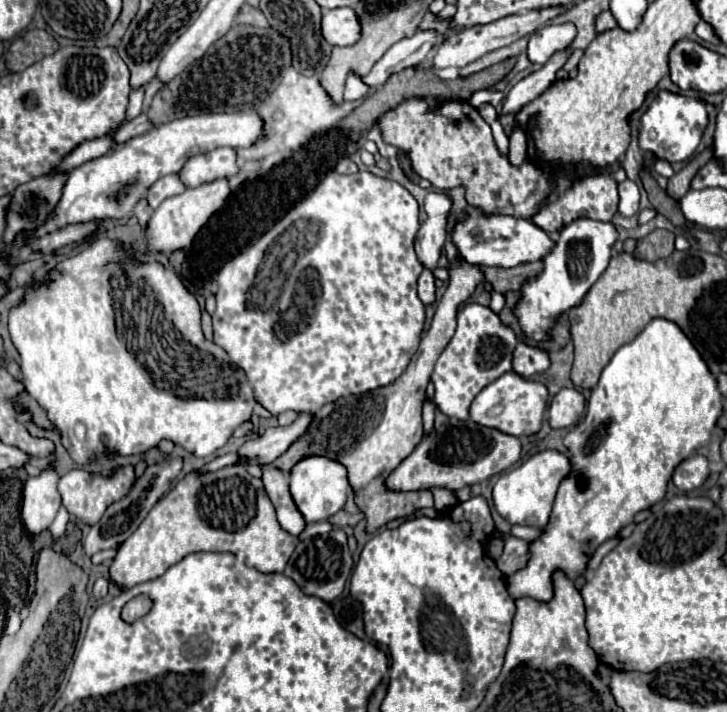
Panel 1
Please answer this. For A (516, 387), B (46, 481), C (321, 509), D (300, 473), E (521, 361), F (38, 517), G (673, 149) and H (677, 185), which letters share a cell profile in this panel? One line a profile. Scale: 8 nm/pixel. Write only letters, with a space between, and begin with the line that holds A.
A
B F
C D
E
G
H

